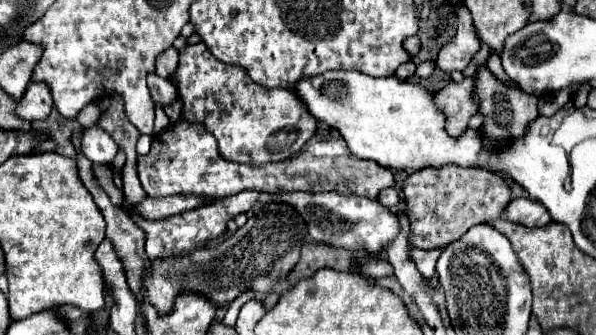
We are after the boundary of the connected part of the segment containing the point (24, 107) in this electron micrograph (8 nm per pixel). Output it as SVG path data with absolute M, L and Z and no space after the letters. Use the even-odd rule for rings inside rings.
M30 83L24 97L18 103L16 113L22 119L36 121L36 119L46 119L52 109L52 91L44 83Z

